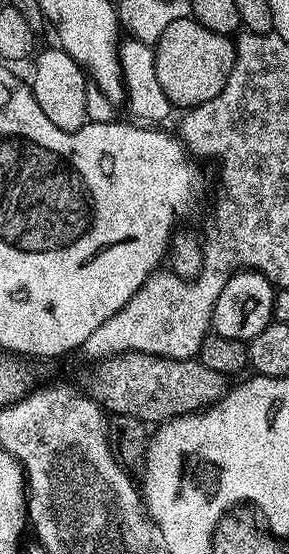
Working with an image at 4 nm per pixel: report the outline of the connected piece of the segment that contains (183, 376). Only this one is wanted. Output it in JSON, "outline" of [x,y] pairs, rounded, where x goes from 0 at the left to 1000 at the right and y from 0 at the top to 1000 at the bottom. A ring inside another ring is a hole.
{"outline":[[[436,635],[426,643],[384,643],[370,650],[346,650],[325,659],[329,664],[315,671],[315,688],[294,695],[298,706],[329,720],[346,736],[394,749],[443,749],[446,755],[474,755],[498,760],[512,769],[547,769],[571,758],[592,758],[606,751],[651,751],[661,744],[696,744],[709,736],[727,736],[730,731],[751,729],[768,715],[775,715],[792,699],[789,681],[751,668],[723,668],[723,661],[709,661],[689,648],[668,650],[588,650],[567,643],[502,643],[488,635]]]}

